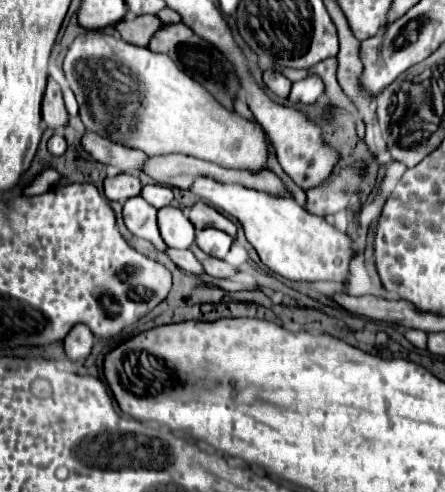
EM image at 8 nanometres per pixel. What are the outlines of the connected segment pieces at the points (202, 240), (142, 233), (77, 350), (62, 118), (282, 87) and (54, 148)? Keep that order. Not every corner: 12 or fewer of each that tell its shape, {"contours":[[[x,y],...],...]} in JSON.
{"contours":[[[218,229],[196,233],[196,245],[216,259],[230,251],[232,237]],[[140,195],[124,203],[124,223],[136,237],[166,247],[156,209]],[[74,325],[64,339],[66,355],[84,361],[94,335],[86,325]],[[52,77],[42,99],[42,119],[50,129],[68,121],[60,85]],[[274,69],[264,71],[264,83],[278,99],[288,99],[292,81]],[[54,133],[48,139],[48,151],[62,155],[66,151],[64,135]]]}

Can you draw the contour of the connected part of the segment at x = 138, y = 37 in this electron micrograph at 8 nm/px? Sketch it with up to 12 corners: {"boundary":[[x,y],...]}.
{"boundary":[[124,15],[116,31],[126,43],[146,47],[162,23],[154,15]]}

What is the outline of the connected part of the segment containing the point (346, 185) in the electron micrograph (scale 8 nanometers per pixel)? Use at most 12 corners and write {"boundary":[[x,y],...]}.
{"boundary":[[360,165],[306,191],[304,211],[326,217],[358,203]]}

